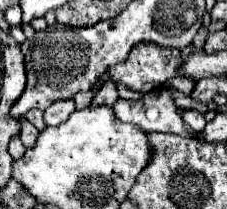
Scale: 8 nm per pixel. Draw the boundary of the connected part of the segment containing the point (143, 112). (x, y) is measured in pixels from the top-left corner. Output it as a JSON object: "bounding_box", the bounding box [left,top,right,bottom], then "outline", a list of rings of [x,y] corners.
{"bounding_box":[113,90,193,136],"outline":[[[171,90],[149,92],[141,100],[117,100],[113,106],[121,122],[135,124],[145,132],[169,132],[177,136],[193,136],[191,128],[177,114]]]}

